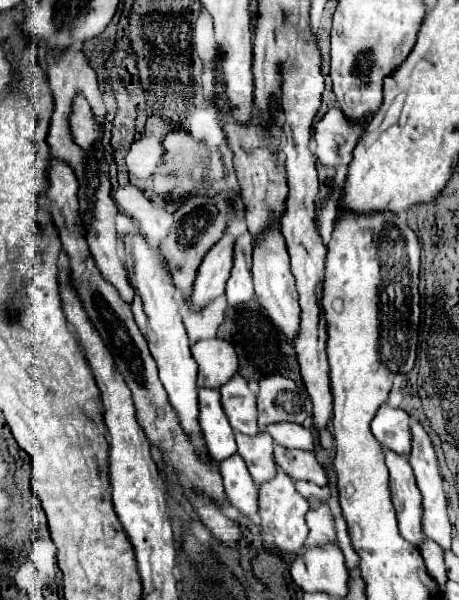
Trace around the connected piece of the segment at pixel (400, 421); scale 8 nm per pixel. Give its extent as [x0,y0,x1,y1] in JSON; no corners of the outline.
[371,405,411,457]

